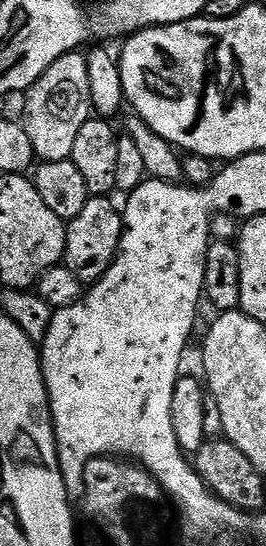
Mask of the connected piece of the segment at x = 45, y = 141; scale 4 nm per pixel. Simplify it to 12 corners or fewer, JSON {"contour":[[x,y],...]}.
{"contour":[[86,55],[27,89],[21,123],[36,157],[71,159],[93,116]]}

